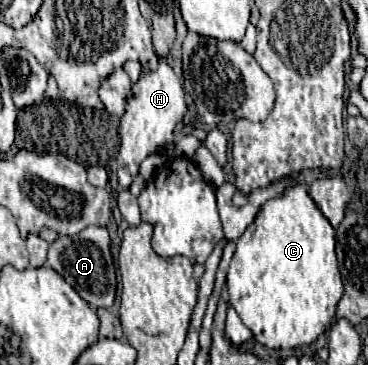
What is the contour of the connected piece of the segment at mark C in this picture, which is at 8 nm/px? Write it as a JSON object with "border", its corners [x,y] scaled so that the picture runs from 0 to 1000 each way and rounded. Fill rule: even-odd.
{"border":[[[823,504],[780,510],[769,537],[731,542],[704,570],[693,603],[644,658],[617,745],[617,789],[622,833],[649,855],[660,888],[688,910],[693,932],[726,953],[818,953],[823,942],[856,937],[867,915],[899,893],[916,827],[932,811],[932,773],[910,707],[910,630]]]}

